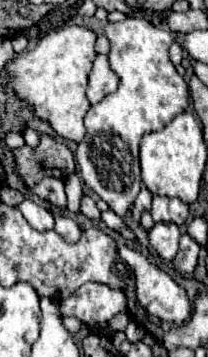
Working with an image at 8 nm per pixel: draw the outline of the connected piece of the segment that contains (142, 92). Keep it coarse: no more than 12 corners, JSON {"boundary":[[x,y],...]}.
{"boundary":[[110,23],[120,85],[86,113],[84,183],[126,215],[142,135],[186,111],[168,31]]}

